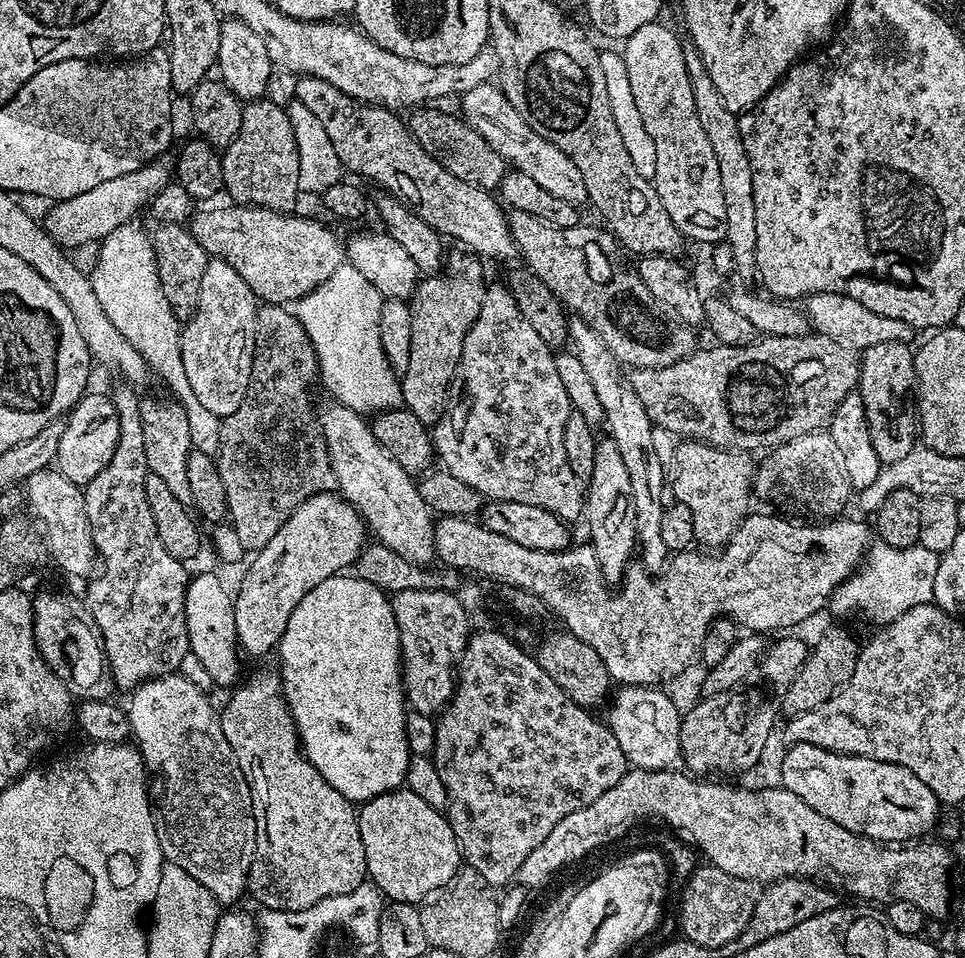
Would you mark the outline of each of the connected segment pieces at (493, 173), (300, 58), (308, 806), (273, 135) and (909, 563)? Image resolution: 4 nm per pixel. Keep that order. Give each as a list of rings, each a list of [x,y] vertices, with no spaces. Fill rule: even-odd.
[[[420,106],[413,112],[416,113],[406,120],[408,131],[420,147],[425,148],[442,167],[470,186],[499,189],[506,171],[506,162],[500,157],[498,150],[494,150],[494,146],[490,146],[490,142],[486,142],[486,138],[478,134],[478,130],[471,128],[467,120],[459,115],[456,117],[448,112],[439,112],[436,106]]]
[[[301,22],[298,27],[292,28],[288,36],[284,36],[284,57],[279,67],[288,72],[299,73],[300,76],[313,76],[320,78],[322,82],[328,82],[342,94],[351,96],[357,102],[383,106],[389,110],[401,110],[407,104],[420,106],[425,102],[436,102],[439,96],[452,96],[474,90],[474,86],[487,84],[494,76],[494,57],[491,51],[479,52],[470,62],[465,64],[427,64],[426,62],[414,62],[402,58],[398,54],[390,54],[382,46],[369,40],[363,32],[352,28],[339,28],[336,22]]]
[[[264,672],[261,676],[250,677],[244,685],[242,684],[235,689],[237,692],[229,698],[224,712],[222,708],[219,718],[222,734],[226,734],[226,742],[230,742],[230,750],[234,750],[234,758],[250,786],[250,794],[252,795],[252,809],[256,819],[256,855],[252,861],[250,873],[250,892],[253,892],[261,900],[261,905],[264,908],[299,910],[313,907],[331,896],[341,896],[354,891],[359,884],[365,883],[368,876],[368,867],[366,866],[366,850],[362,846],[360,818],[353,801],[347,800],[338,790],[334,790],[334,786],[330,786],[330,782],[326,782],[326,778],[322,778],[322,774],[318,774],[316,767],[304,755],[300,746],[300,737],[296,734],[296,724],[292,720],[292,711],[288,708],[288,701],[284,698],[279,675],[272,673],[271,676],[270,673]]]
[[[261,98],[243,105],[242,126],[234,142],[230,142],[230,146],[222,152],[223,191],[229,192],[237,205],[288,214],[295,209],[292,207],[296,204],[296,195],[302,192],[298,142],[287,111],[268,99]]]
[[[877,541],[869,547],[863,566],[832,592],[828,607],[836,614],[862,610],[879,622],[887,622],[916,605],[931,603],[939,557],[919,544],[896,548]]]

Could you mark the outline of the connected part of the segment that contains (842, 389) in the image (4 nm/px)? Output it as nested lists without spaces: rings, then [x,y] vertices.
[[[817,332],[802,336],[762,336],[744,346],[712,346],[693,351],[666,367],[631,369],[628,381],[653,427],[678,438],[732,451],[770,450],[804,434],[821,431],[842,399],[857,389],[862,367],[853,349]]]

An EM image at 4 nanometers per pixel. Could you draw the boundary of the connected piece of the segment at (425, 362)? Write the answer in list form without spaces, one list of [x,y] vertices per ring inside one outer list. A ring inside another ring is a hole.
[[[449,251],[442,271],[425,275],[410,297],[410,362],[402,369],[402,404],[425,426],[435,425],[445,411],[448,383],[457,375],[466,334],[484,301],[486,283],[481,257],[460,251]]]

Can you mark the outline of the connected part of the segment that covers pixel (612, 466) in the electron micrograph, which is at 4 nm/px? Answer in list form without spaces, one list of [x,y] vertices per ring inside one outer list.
[[[604,438],[596,445],[594,470],[586,482],[583,515],[588,516],[587,539],[596,552],[600,575],[605,581],[623,581],[629,564],[633,563],[638,548],[634,502],[630,494],[630,474],[622,463],[622,454],[611,438]]]

